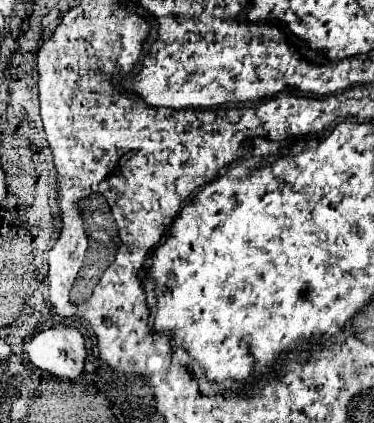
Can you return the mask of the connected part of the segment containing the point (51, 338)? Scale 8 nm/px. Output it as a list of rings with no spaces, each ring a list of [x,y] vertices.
[[[48,328],[30,340],[26,352],[32,366],[54,378],[74,382],[84,372],[86,342],[78,328]]]

